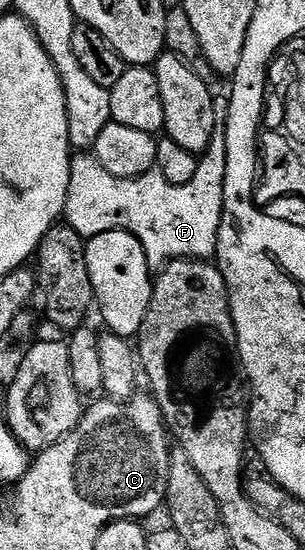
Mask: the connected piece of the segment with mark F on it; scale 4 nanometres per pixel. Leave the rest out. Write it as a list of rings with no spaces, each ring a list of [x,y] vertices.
[[[217,121],[215,124],[215,132],[213,133],[213,139],[209,145],[208,150],[205,151],[203,157],[198,161],[197,171],[193,179],[187,184],[182,186],[176,186],[166,180],[161,171],[154,168],[148,170],[146,174],[140,174],[138,178],[120,178],[115,176],[111,172],[107,172],[107,168],[103,168],[103,164],[99,164],[99,160],[92,153],[86,152],[86,154],[78,153],[74,157],[71,164],[71,184],[69,185],[69,191],[67,192],[67,204],[65,205],[65,212],[63,215],[64,221],[81,236],[83,239],[91,239],[95,236],[99,236],[103,232],[108,230],[126,230],[128,234],[134,234],[134,236],[143,244],[150,263],[168,264],[179,258],[196,258],[198,260],[209,260],[217,253],[217,237],[219,236],[219,228],[221,227],[221,217],[223,216],[223,184],[225,183],[225,173],[227,172],[227,140],[225,139],[225,124],[224,121]]]

